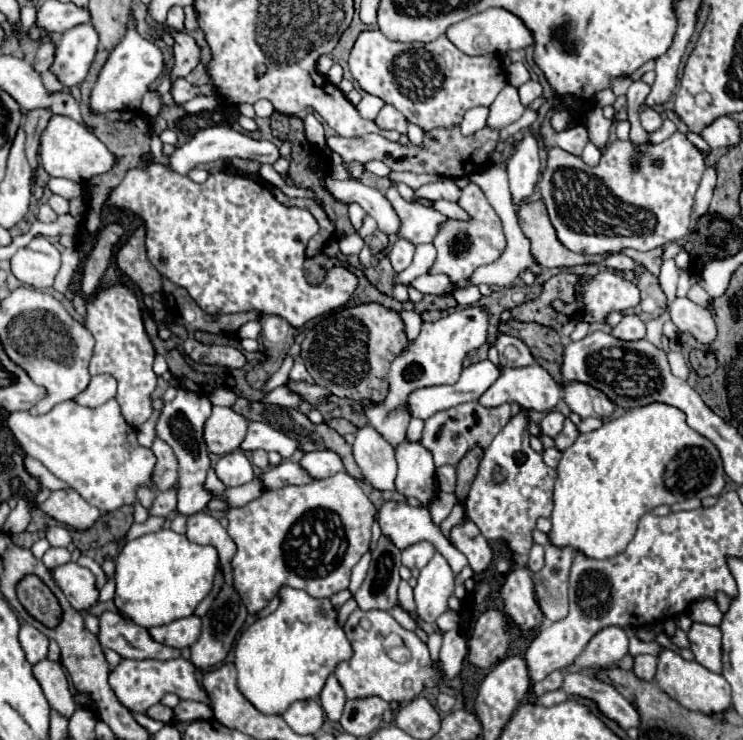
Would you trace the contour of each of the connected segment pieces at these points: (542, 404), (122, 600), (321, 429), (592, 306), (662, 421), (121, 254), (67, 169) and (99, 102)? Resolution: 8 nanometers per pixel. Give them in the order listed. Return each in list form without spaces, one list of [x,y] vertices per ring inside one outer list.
[[[531,364],[527,368],[505,368],[503,374],[483,392],[483,396],[479,398],[479,404],[493,408],[505,402],[509,404],[517,402],[521,408],[527,408],[527,410],[551,412],[559,400],[561,400],[561,388],[557,386],[557,382],[539,364]]]
[[[163,528],[161,532],[143,534],[131,542],[127,542],[117,560],[115,560],[115,606],[121,614],[125,614],[129,620],[143,628],[151,626],[163,626],[173,620],[191,616],[197,608],[197,604],[211,592],[213,580],[217,572],[217,550],[213,546],[201,546],[187,536],[173,532],[171,528]]]
[[[237,398],[233,410],[237,414],[241,414],[243,418],[247,420],[257,420],[257,422],[267,422],[269,426],[273,426],[275,430],[281,430],[283,434],[289,434],[297,444],[299,444],[299,450],[301,452],[315,452],[315,450],[333,450],[341,456],[343,464],[345,464],[345,470],[347,474],[351,474],[353,478],[357,480],[365,480],[359,466],[355,464],[353,460],[353,454],[351,454],[351,446],[343,440],[341,434],[337,434],[333,428],[329,428],[327,424],[313,424],[305,414],[301,414],[299,410],[295,408],[281,408],[281,406],[269,406],[269,404],[261,404],[261,402],[249,402],[245,398]]]
[[[618,272],[599,273],[589,281],[581,282],[581,294],[583,294],[583,304],[585,304],[585,322],[605,322],[605,316],[609,312],[621,312],[629,310],[639,304],[639,290],[633,282],[624,279]]]
[[[659,402],[643,406],[639,410],[627,410],[621,418],[603,424],[599,430],[581,434],[577,442],[563,452],[559,462],[559,478],[555,482],[555,508],[551,514],[551,530],[547,532],[549,542],[557,548],[571,548],[581,552],[585,558],[613,558],[621,554],[631,538],[635,536],[637,522],[643,514],[651,512],[659,504],[675,504],[687,498],[719,496],[725,486],[725,474],[721,456],[715,446],[691,430],[681,410],[663,406]]]
[[[139,226],[139,232],[133,232],[127,244],[117,252],[117,266],[143,294],[161,292],[161,274],[151,266],[145,254],[145,226]]]
[[[57,114],[51,116],[47,128],[41,134],[39,156],[49,176],[61,176],[73,182],[87,182],[87,178],[93,178],[95,174],[103,174],[111,168],[111,152],[107,150],[107,146],[103,146],[103,142],[99,142],[99,138],[79,122]]]
[[[129,24],[127,34],[123,40],[111,50],[105,66],[99,72],[97,84],[91,92],[91,108],[93,110],[139,110],[141,98],[149,90],[149,86],[161,76],[165,70],[165,58],[161,50],[137,34],[135,26]]]

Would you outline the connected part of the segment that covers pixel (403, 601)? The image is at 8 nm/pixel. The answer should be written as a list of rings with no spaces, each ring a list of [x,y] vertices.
[[[405,580],[399,584],[399,606],[401,606],[405,612],[409,612],[415,622],[419,622],[417,612],[415,612],[415,602],[413,602],[413,588],[411,588],[409,582],[405,582]]]

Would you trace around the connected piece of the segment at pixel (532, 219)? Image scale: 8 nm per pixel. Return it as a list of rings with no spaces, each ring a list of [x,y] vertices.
[[[525,202],[519,208],[519,224],[521,230],[527,234],[531,240],[531,254],[535,254],[537,262],[545,268],[563,268],[563,266],[577,266],[577,264],[587,264],[587,262],[599,262],[607,256],[583,256],[567,250],[557,234],[555,228],[549,220],[545,204],[539,202]]]

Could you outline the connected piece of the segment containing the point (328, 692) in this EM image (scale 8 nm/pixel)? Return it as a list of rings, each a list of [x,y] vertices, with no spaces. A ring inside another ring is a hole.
[[[331,674],[325,682],[325,688],[321,692],[321,706],[327,714],[329,720],[333,722],[339,722],[339,714],[343,714],[343,702],[347,700],[341,684],[337,682],[335,674]]]

